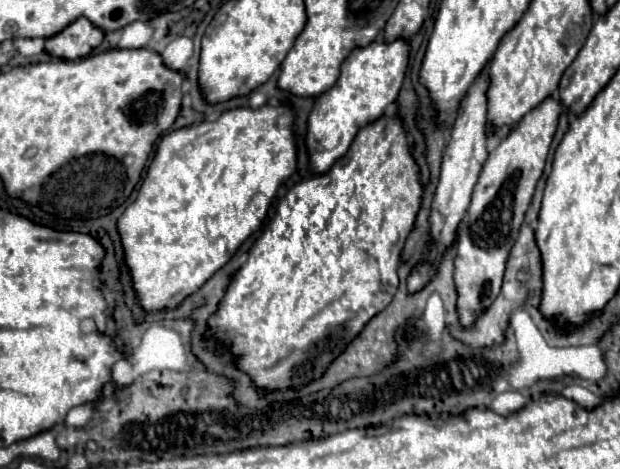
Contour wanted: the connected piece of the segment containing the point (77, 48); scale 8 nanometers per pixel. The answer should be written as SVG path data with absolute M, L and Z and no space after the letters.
M77 18L61 32L45 38L45 50L53 58L77 60L91 54L103 42L103 30L91 24L87 18Z

